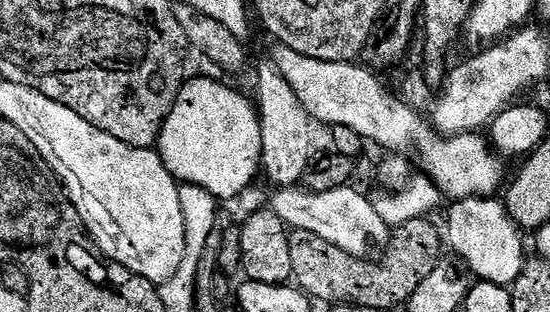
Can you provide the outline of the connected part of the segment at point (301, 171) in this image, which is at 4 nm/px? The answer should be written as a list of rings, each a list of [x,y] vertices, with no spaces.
[[[272,61],[265,63],[257,70],[257,113],[261,116],[261,165],[263,174],[274,182],[277,188],[293,188],[305,177],[305,170],[311,161],[309,145],[313,134],[309,131],[311,119],[307,108],[299,104],[299,96],[291,92],[291,84],[273,66]]]

